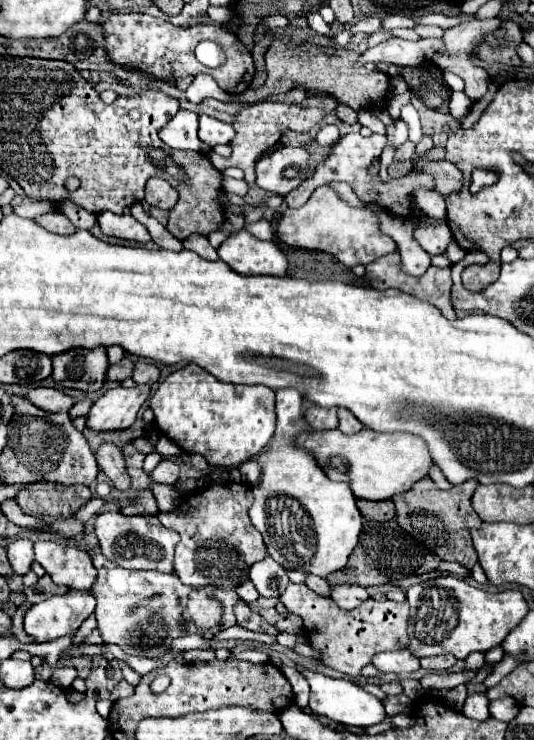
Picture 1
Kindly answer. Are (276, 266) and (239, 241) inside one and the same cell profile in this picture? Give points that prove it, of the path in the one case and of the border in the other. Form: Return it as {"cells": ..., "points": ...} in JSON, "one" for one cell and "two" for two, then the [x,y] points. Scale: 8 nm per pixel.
{"cells":"one","points":[[276,263]]}

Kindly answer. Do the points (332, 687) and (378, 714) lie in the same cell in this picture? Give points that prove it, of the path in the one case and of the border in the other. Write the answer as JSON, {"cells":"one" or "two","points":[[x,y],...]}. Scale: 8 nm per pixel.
{"cells":"one","points":[[368,715]]}

